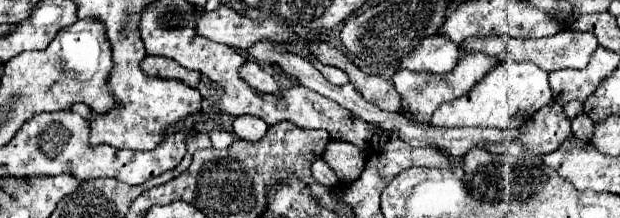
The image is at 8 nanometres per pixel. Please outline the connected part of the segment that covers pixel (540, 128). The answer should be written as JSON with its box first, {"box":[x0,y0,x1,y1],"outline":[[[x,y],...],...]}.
{"box":[481,102,571,158],"outline":[[[551,102],[549,106],[533,114],[529,122],[521,126],[521,130],[523,130],[521,142],[501,142],[501,144],[485,142],[481,146],[493,154],[497,152],[497,154],[513,154],[525,158],[551,154],[563,144],[565,138],[571,136],[571,122],[569,118],[565,118],[561,104]]]}

